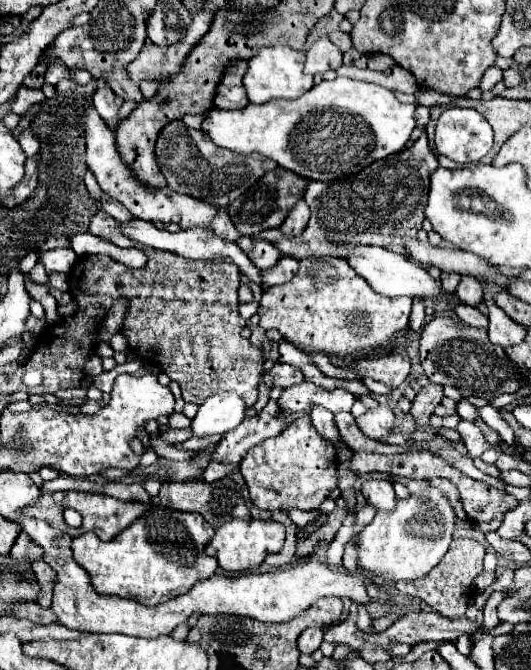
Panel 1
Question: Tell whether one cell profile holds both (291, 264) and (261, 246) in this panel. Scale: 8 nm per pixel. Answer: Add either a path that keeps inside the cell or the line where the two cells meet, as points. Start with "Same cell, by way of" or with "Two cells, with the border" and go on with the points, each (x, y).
Two cells, with the border (262, 271), (270, 270), (273, 266), (276, 266), (277, 262), (279, 262), (282, 256)

